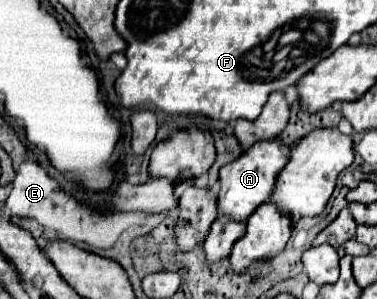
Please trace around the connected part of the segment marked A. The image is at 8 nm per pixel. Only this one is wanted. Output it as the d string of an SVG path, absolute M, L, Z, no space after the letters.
M278 139L274 141L260 141L248 151L244 151L238 159L230 161L220 169L220 193L218 193L218 213L226 215L234 221L246 221L260 203L268 201L276 175L282 171L288 159L288 147L282 145Z

